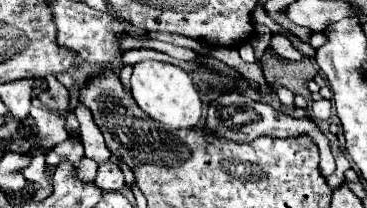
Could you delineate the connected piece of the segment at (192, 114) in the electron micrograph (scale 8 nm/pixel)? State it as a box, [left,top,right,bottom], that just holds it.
[132,60,202,128]

